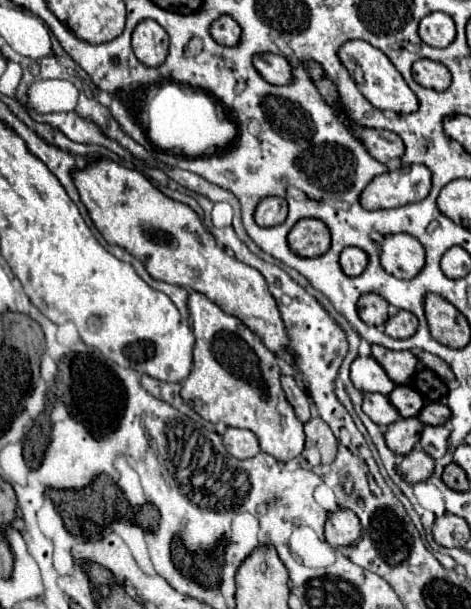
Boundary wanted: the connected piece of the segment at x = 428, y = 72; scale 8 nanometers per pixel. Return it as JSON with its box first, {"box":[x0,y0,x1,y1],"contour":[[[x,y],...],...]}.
{"box":[411,58,451,90],"contour":[[[421,58],[413,64],[411,68],[413,72],[413,80],[417,84],[421,84],[423,88],[431,88],[431,90],[445,90],[451,84],[451,74],[449,70],[433,60]]]}

